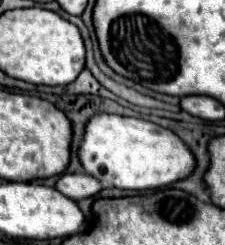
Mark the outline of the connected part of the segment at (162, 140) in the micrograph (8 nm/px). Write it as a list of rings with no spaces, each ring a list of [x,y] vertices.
[[[94,115],[80,145],[80,161],[88,175],[94,175],[104,187],[118,189],[158,189],[182,181],[194,173],[196,157],[190,147],[170,129],[152,121],[122,115]]]

